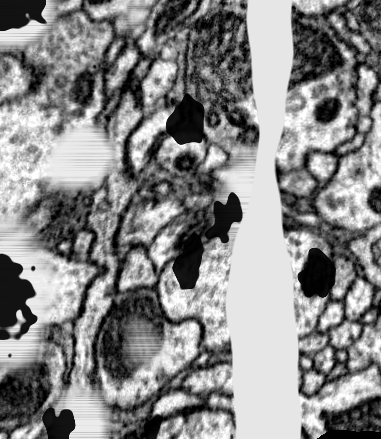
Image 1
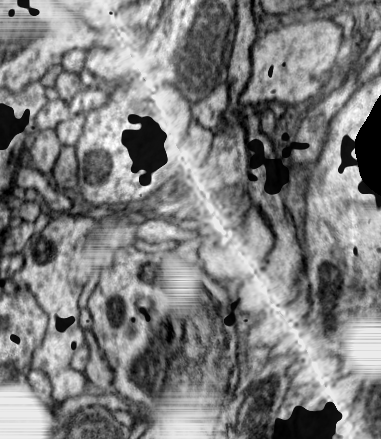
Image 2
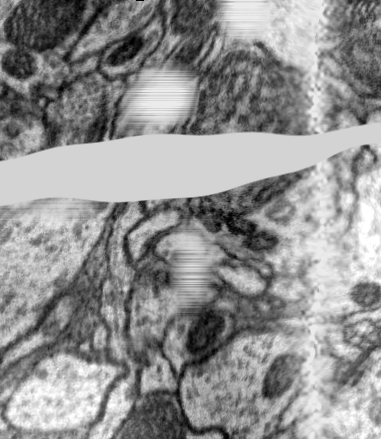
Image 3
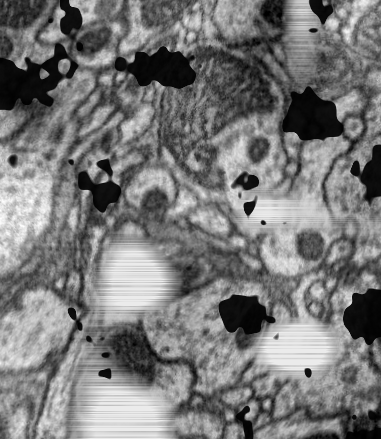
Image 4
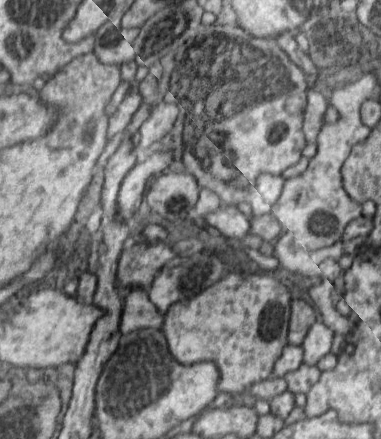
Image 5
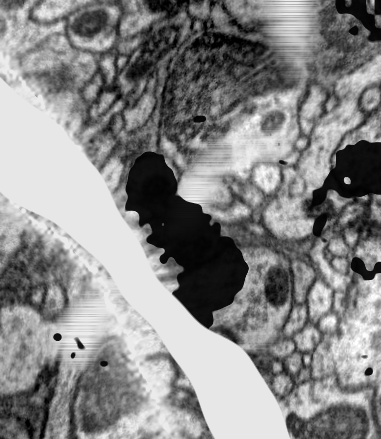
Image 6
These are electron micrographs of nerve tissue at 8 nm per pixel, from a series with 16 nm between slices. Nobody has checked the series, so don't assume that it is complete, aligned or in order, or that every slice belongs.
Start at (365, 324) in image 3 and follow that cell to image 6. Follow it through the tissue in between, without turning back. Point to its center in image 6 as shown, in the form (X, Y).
(339, 248)

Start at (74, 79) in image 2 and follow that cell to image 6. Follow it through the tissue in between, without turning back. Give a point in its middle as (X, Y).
(293, 365)

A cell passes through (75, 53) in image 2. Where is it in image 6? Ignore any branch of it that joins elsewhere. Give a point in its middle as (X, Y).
(281, 385)

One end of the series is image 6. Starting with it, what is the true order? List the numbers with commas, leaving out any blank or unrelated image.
6, 4, 5, 1, 3, 2

